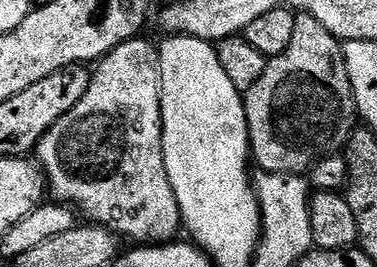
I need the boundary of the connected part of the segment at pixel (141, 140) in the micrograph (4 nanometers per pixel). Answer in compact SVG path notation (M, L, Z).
M136 38L127 40L123 44L117 45L113 51L102 60L98 61L97 67L94 69L91 77L91 85L89 90L85 90L85 98L81 98L81 102L77 102L77 106L73 106L73 110L69 110L69 114L65 114L59 119L39 139L39 147L37 149L37 163L43 169L43 174L47 182L47 186L52 196L60 204L69 204L77 209L78 215L84 221L99 224L102 228L108 228L116 236L124 241L135 240L139 246L158 246L176 239L175 236L181 232L183 215L177 206L177 194L173 194L173 186L169 182L169 174L165 170L165 158L163 157L163 115L161 114L161 78L159 77L159 50L158 47L144 38Z

